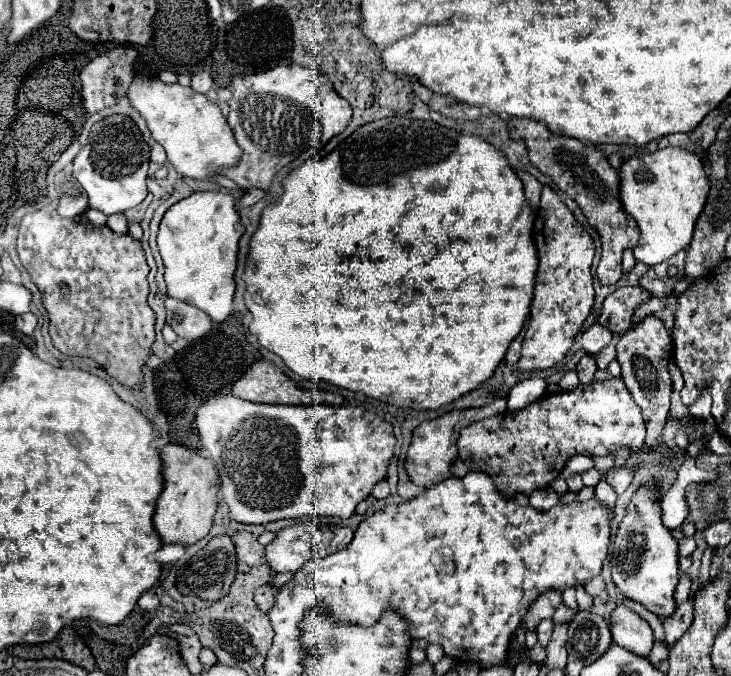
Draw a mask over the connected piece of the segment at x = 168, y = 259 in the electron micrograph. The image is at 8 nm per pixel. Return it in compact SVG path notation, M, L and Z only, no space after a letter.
M193 192L189 198L173 204L159 226L157 246L165 264L167 296L195 304L211 316L213 322L223 322L233 314L235 268L239 238L245 226L239 220L233 198L221 192Z

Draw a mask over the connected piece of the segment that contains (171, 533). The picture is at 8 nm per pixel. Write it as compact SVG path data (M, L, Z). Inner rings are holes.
M167 444L161 448L161 460L163 460L163 478L165 486L157 500L155 510L155 528L165 544L195 544L201 538L205 538L213 526L213 516L217 512L219 500L219 474L215 470L215 464L209 458L203 458L201 454L179 446L179 444Z

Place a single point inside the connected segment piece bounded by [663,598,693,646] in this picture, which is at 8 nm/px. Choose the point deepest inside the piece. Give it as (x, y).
(675, 625)

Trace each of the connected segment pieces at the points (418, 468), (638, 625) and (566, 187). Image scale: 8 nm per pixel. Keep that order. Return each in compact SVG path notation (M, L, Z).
M499 398L499 400L495 400L487 406L481 406L481 408L467 408L465 412L453 410L449 414L435 418L435 420L419 424L413 432L413 442L409 446L407 462L405 462L405 470L407 470L409 478L413 480L413 484L417 484L421 488L433 488L435 484L439 484L439 482L443 482L445 478L451 476L451 464L457 458L457 444L455 444L455 438L453 438L453 428L459 420L461 420L461 426L463 424L469 426L477 420L483 420L483 418L489 418L489 416L495 416L495 414L501 414L501 412L505 412L505 398Z
M617 606L609 622L611 622L611 634L615 644L639 656L649 656L655 642L653 632L637 612L633 612L627 606Z
M509 118L507 128L513 140L521 140L521 138L525 140L531 164L547 178L551 178L561 192L571 196L583 210L589 226L599 232L603 244L603 256L597 266L597 278L603 286L615 284L623 276L621 274L623 252L627 248L635 248L635 244L641 238L641 234L637 232L637 222L631 216L625 216L625 212L621 212L619 170L607 162L607 154L603 154L597 146L585 144L575 138L553 136L549 128L537 120Z

